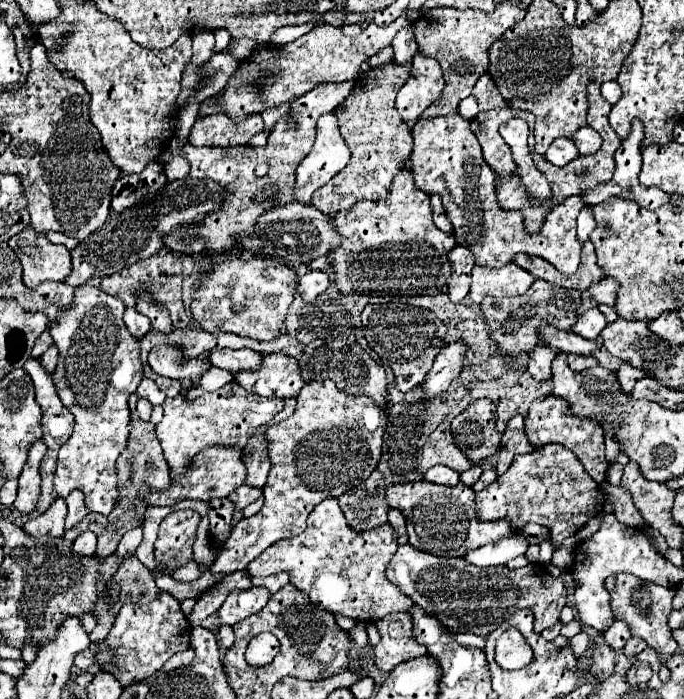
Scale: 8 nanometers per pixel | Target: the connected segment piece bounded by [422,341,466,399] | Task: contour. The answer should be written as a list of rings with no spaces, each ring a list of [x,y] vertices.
[[[460,341],[446,345],[438,353],[430,373],[424,377],[424,383],[422,383],[422,391],[426,399],[442,395],[448,389],[452,379],[462,371],[464,353],[466,353],[466,347]]]

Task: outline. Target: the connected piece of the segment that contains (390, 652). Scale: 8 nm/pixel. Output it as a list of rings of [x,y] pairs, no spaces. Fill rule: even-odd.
[[[392,613],[376,623],[380,643],[374,647],[374,663],[380,671],[392,671],[398,663],[426,655],[426,647],[416,643],[412,635],[412,615]]]

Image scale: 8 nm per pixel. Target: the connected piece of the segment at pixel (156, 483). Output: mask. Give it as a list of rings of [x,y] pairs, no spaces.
[[[136,395],[128,397],[128,405],[130,405],[130,413],[132,413],[132,429],[130,429],[126,451],[118,457],[118,463],[116,463],[120,497],[118,497],[112,513],[108,515],[106,531],[98,537],[98,547],[96,547],[96,553],[94,553],[94,559],[98,559],[98,561],[104,561],[104,559],[112,557],[116,553],[116,547],[118,547],[122,535],[126,531],[142,525],[142,517],[144,517],[144,511],[148,507],[142,501],[142,489],[168,489],[168,485],[170,485],[170,469],[168,469],[168,463],[162,455],[160,441],[156,439],[154,425],[146,423],[138,417],[136,401],[138,401]]]

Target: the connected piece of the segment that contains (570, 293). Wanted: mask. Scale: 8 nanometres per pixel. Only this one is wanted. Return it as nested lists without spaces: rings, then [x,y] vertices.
[[[536,279],[524,295],[506,297],[506,299],[484,297],[480,307],[482,307],[482,313],[484,313],[486,325],[490,329],[490,339],[496,343],[498,353],[518,357],[520,353],[530,353],[538,345],[544,345],[540,341],[540,335],[538,335],[542,323],[554,325],[560,331],[572,331],[572,327],[578,319],[578,309],[582,305],[580,295],[582,293],[578,289],[556,287],[556,285],[552,285],[544,279]]]

